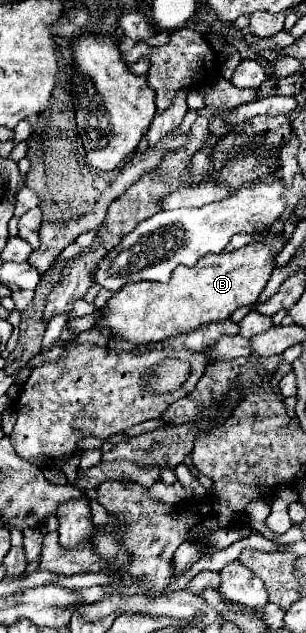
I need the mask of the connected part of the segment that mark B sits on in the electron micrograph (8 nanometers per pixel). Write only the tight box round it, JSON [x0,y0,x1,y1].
[96,235,286,345]

